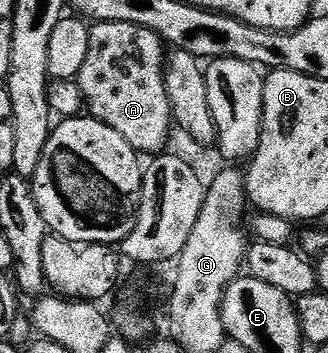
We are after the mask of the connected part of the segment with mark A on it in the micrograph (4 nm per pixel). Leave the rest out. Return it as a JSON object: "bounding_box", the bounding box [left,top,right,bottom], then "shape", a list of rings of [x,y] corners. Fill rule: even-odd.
{"bounding_box":[77,22,173,156],"shape":[[[120,22],[94,23],[90,27],[88,56],[85,59],[85,64],[81,67],[77,81],[83,93],[83,101],[86,109],[89,111],[90,117],[96,118],[99,122],[103,122],[109,128],[113,128],[113,132],[121,132],[124,140],[140,155],[155,156],[168,149],[167,141],[171,138],[171,130],[173,131],[173,119],[171,116],[169,92],[167,91],[167,76],[165,73],[165,43],[163,39],[157,36],[157,32],[153,32],[149,28],[141,28],[137,24],[121,24]]]}

